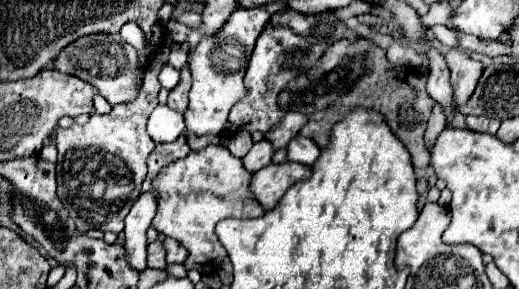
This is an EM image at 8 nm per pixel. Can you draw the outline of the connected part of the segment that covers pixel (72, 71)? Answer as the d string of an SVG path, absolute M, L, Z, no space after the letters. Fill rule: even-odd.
M92 33L88 37L78 37L72 45L66 45L66 49L58 53L52 65L60 73L88 81L110 105L132 101L142 85L142 77L136 73L136 49L128 45L120 33Z

